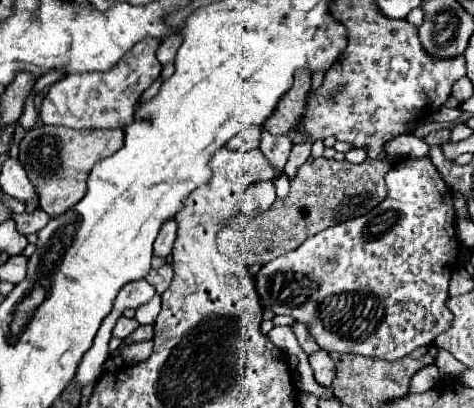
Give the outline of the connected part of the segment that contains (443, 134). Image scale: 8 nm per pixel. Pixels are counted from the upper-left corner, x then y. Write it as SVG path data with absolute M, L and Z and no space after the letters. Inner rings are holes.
M439 129L439 131L433 131L425 137L425 143L429 145L443 145L451 139L451 129Z

